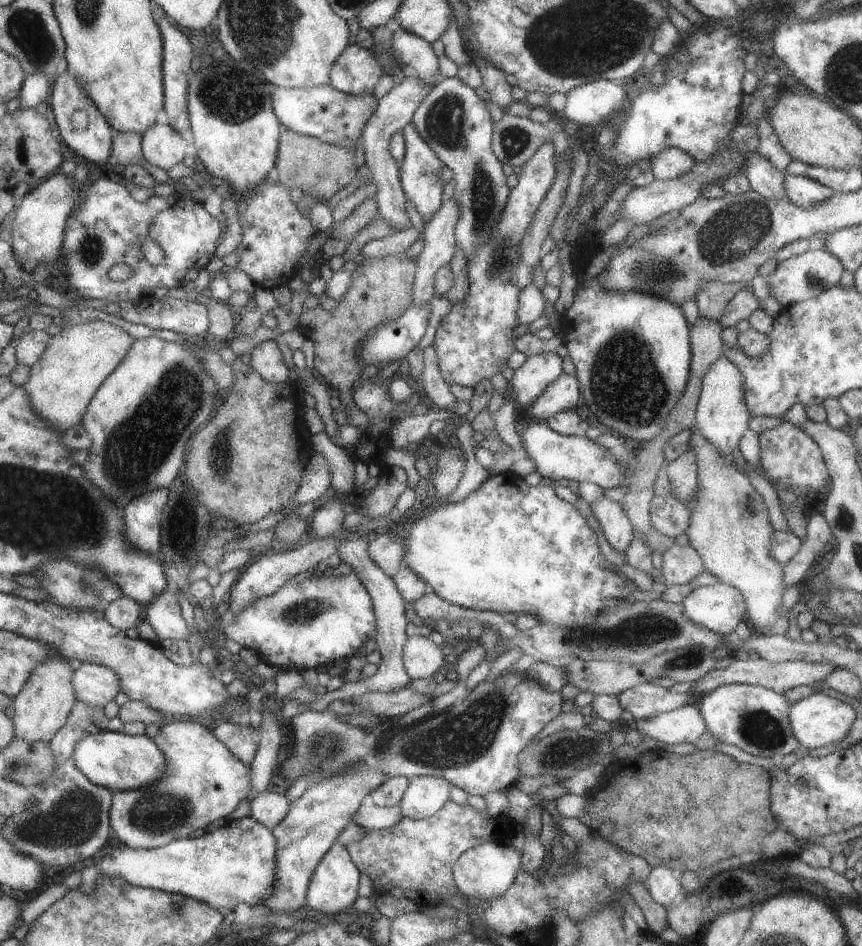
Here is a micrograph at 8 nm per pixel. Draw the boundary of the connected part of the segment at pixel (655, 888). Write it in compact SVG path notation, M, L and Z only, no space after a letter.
M665 866L652 867L651 872L642 883L653 902L662 907L669 903L675 903L683 896L678 873Z

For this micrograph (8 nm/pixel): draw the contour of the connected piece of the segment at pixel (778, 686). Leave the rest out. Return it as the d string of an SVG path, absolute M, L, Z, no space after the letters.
M730 658L730 665L727 665L725 668L713 668L693 682L693 686L691 686L693 695L688 699L688 702L690 703L691 700L697 698L699 694L701 695L701 692L727 683L747 683L772 690L773 692L782 693L785 690L789 690L789 688L795 688L795 686L807 686L823 680L835 668L845 669L845 666L835 666L835 664L821 662L821 660L819 662L805 662L805 660L799 660L799 658L787 661L768 661L761 658L755 660Z

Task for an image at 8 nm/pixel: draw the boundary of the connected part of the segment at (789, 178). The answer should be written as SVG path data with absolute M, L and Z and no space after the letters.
M786 170L783 172L785 196L799 208L815 206L817 202L823 202L825 198L835 194L830 188L820 185L819 182L807 178L807 176L793 176L793 174L787 174Z

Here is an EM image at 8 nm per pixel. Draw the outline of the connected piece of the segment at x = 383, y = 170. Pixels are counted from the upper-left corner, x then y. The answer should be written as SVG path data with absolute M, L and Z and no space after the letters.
M405 77L402 82L395 84L391 89L379 100L375 106L371 116L367 118L363 128L361 128L361 146L364 152L364 165L371 172L371 183L375 184L375 204L377 204L376 214L381 218L391 230L401 232L411 227L409 216L405 212L405 200L402 188L400 187L398 166L391 158L388 151L389 138L403 128L407 122L410 122L411 115L423 97L431 90L429 86L423 86L419 80L415 78Z

